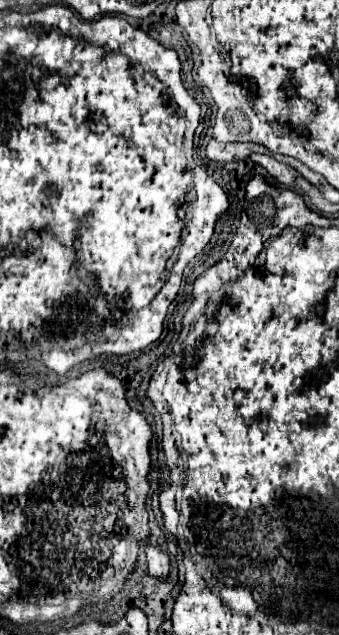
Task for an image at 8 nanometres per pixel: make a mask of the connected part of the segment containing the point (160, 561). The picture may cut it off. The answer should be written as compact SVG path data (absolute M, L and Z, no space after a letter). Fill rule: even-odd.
M144 544L144 550L146 550L146 562L148 562L148 574L152 578L158 578L158 580L166 580L168 574L170 574L170 562L168 562L168 554L162 552L158 546L152 546L152 544Z

